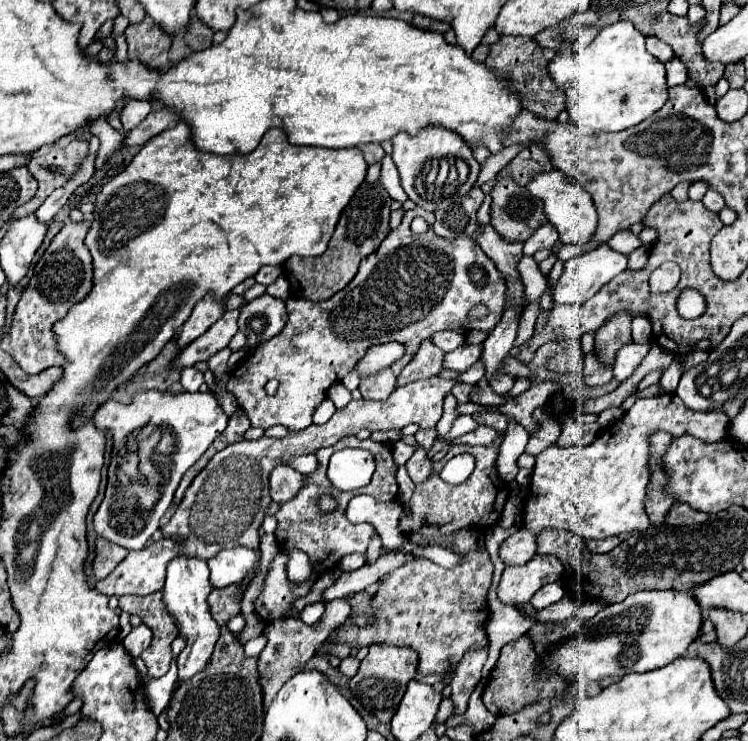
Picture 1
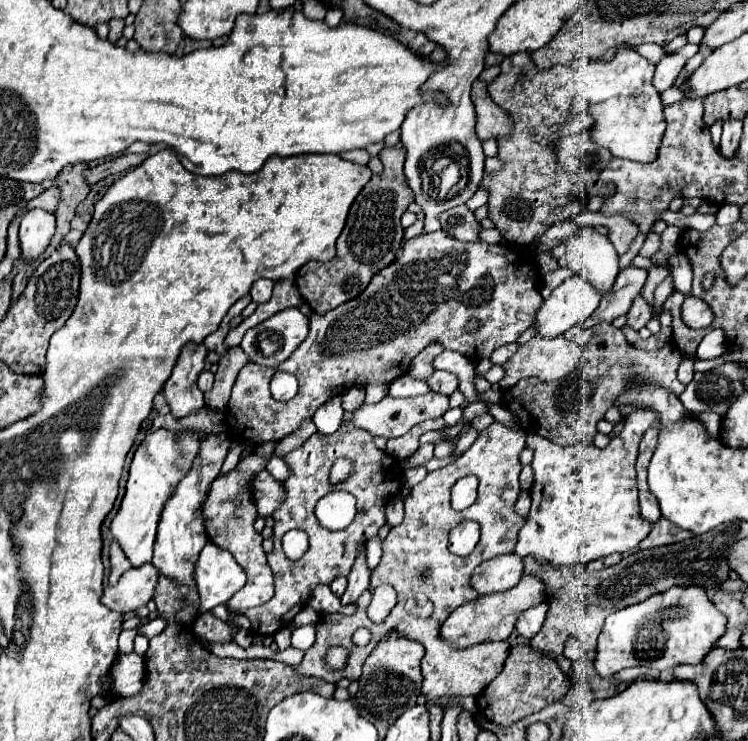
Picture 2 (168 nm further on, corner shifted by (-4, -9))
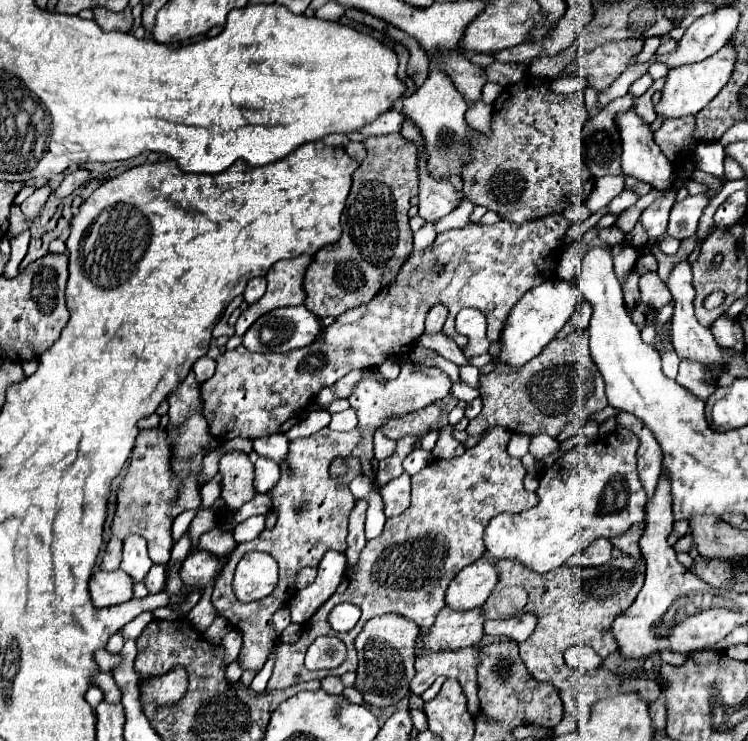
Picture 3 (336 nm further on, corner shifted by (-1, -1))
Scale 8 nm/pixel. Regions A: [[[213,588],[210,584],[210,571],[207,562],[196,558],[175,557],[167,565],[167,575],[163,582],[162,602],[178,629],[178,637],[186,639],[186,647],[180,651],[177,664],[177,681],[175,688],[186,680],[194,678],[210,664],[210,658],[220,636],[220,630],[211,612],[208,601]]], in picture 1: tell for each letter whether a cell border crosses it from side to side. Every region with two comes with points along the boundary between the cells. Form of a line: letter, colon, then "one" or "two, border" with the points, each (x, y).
A: one

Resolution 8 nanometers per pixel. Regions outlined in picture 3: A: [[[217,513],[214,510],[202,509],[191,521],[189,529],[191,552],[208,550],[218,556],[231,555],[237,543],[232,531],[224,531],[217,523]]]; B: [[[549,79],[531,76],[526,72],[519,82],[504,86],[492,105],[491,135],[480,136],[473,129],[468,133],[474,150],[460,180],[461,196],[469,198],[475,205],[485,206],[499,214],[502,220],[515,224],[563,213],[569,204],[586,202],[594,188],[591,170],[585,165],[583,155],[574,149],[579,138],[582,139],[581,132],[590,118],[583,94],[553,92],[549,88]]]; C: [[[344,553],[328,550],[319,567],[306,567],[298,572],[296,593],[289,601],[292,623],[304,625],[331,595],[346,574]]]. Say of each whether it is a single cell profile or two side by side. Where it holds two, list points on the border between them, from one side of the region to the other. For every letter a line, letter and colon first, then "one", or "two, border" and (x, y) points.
A: two, border (218, 526), (212, 527), (199, 537), (197, 549)
B: one
C: two, border (318, 567), (312, 582), (296, 591)

